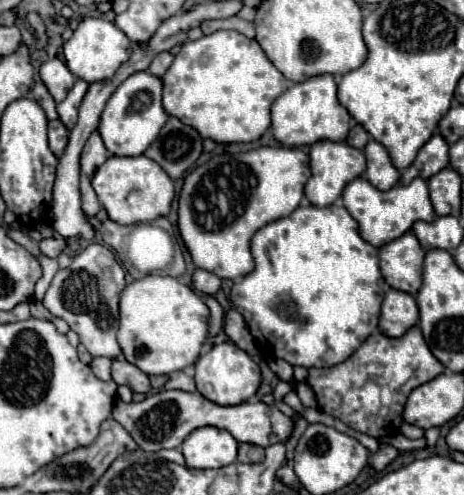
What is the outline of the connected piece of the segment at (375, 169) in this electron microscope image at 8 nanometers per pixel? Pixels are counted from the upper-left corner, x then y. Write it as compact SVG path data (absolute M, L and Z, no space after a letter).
M371 139L365 145L363 151L365 151L365 157L367 157L365 177L369 179L369 183L373 183L381 191L389 191L389 187L399 183L401 173L393 167L389 153L385 151L385 147L381 147L381 143Z

